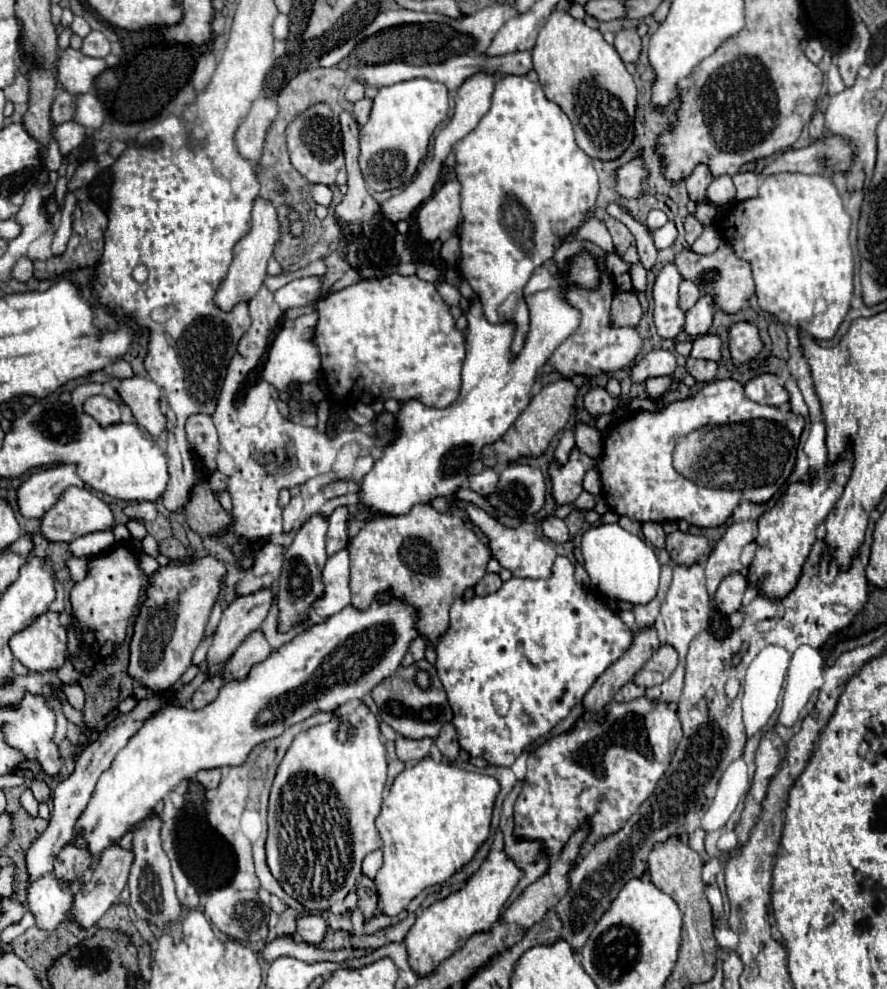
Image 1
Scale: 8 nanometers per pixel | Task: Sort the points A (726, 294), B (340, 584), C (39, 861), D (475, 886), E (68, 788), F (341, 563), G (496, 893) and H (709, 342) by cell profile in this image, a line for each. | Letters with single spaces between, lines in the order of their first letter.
A
B F
C E
D G
H

